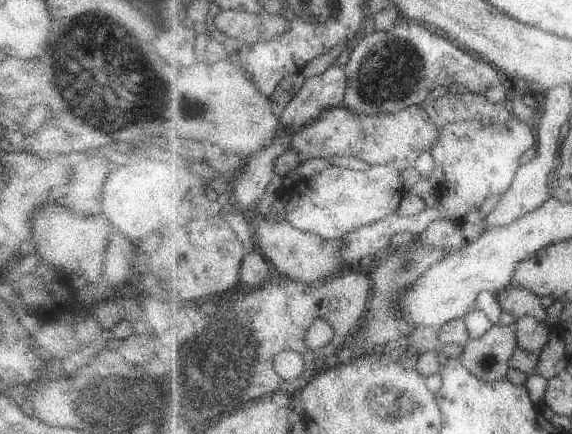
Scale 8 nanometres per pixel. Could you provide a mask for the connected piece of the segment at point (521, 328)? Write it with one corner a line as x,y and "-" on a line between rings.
526,315
516,320
519,346
524,350
540,353
548,346
552,330
546,321
538,320
532,315

